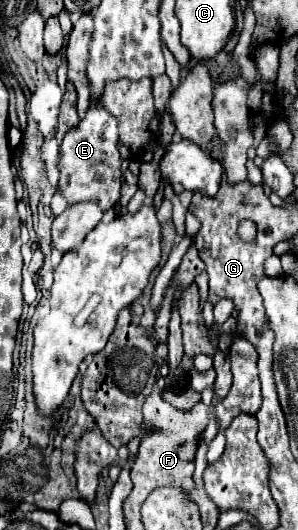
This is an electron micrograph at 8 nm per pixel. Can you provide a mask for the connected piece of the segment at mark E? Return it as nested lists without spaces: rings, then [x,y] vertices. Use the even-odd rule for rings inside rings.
[[[90,107],[84,121],[70,129],[60,145],[60,193],[68,203],[96,201],[104,211],[114,209],[120,197],[120,171],[122,157],[118,153],[118,121],[110,113],[104,113],[100,107]]]

